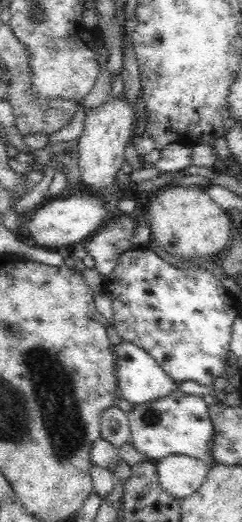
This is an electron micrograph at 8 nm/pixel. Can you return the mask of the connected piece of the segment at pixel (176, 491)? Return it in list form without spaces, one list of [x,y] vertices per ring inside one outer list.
[[[170,455],[165,459],[155,461],[159,484],[167,497],[174,497],[178,500],[190,497],[204,483],[209,472],[208,465],[200,459],[192,458],[186,455]]]

